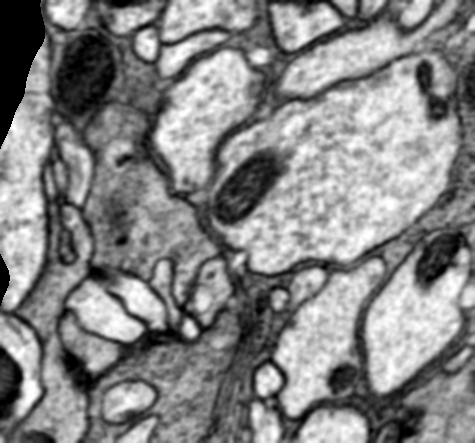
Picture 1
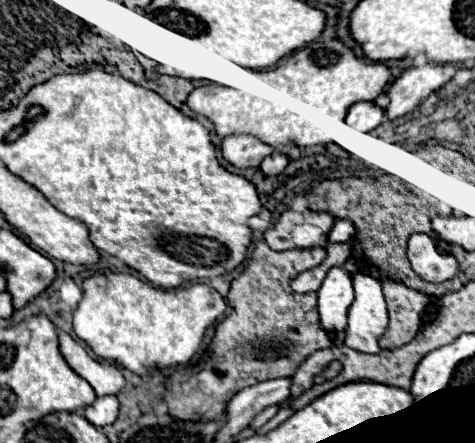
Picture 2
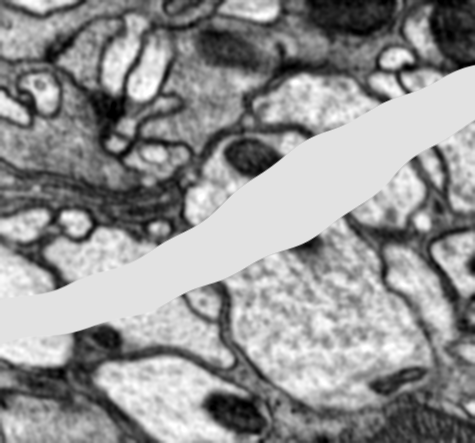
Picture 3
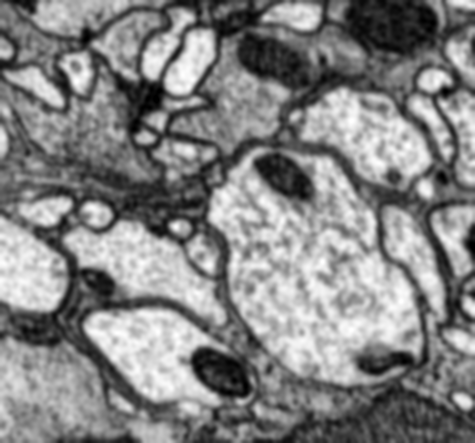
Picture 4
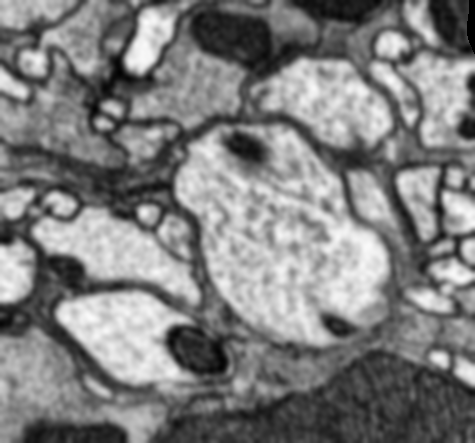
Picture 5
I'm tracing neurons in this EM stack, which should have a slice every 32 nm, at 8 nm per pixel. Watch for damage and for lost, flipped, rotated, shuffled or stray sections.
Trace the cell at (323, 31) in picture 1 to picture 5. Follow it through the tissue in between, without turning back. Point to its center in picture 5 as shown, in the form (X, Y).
(417, 187)

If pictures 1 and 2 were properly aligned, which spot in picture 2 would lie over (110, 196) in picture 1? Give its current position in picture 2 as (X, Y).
(261, 360)

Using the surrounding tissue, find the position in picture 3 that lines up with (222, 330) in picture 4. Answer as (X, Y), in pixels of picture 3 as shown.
(230, 371)

